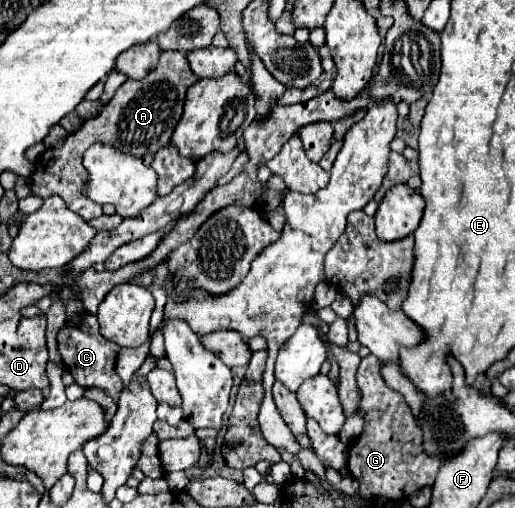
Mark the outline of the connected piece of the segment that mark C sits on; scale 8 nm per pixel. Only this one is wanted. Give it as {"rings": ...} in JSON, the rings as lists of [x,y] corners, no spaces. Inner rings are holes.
{"rings":[[[86,315],[86,321],[80,327],[66,325],[58,335],[58,347],[60,347],[60,355],[62,355],[66,369],[72,373],[72,377],[78,385],[100,387],[108,395],[114,397],[116,402],[118,401],[123,385],[120,377],[114,371],[114,363],[116,363],[116,355],[118,355],[120,347],[116,343],[102,339],[96,315]],[[110,383],[114,383],[114,385],[110,385]]]}

